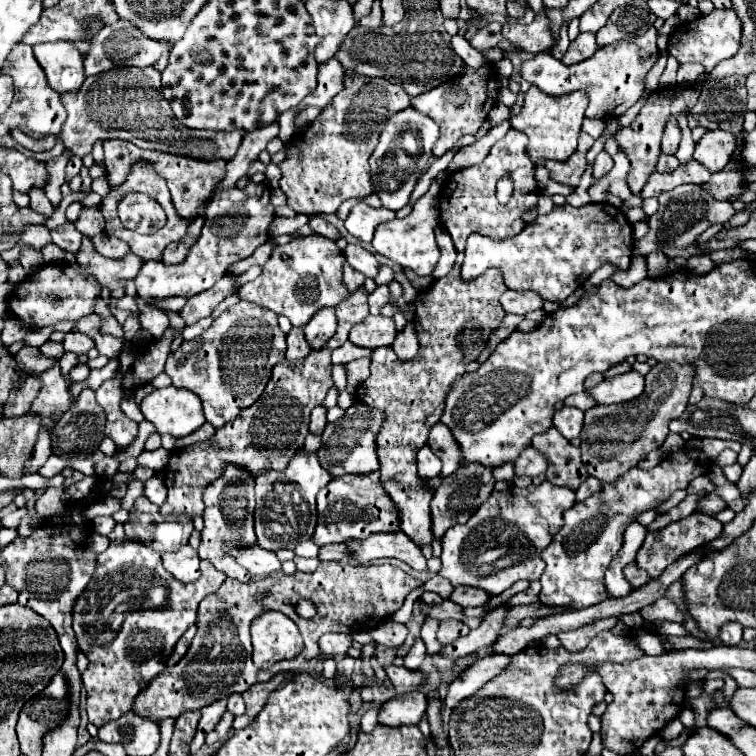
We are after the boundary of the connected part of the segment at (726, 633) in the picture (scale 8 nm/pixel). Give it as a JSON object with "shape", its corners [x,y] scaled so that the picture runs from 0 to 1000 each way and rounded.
{"shape":[[[959,825],[959,831],[954,831],[954,849],[959,854],[975,854],[980,849],[980,839],[983,839],[983,831],[975,828],[975,825]]]}

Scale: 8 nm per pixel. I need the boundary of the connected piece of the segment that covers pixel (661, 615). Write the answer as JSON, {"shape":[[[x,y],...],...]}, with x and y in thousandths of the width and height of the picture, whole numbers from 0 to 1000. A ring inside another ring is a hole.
{"shape":[[[872,791],[864,799],[853,802],[848,807],[848,815],[853,820],[861,820],[861,823],[864,820],[888,820],[888,823],[901,823],[903,820],[901,807],[888,794],[882,794],[882,791]]]}

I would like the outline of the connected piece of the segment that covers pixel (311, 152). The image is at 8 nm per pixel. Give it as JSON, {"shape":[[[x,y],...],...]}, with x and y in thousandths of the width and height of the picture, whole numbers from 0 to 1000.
{"shape":[[[475,98],[456,101],[454,119],[440,127],[440,132],[427,143],[427,148],[417,156],[417,161],[403,175],[398,175],[385,185],[388,196],[380,196],[380,209],[369,217],[374,230],[369,246],[380,259],[380,272],[398,283],[443,283],[451,267],[462,262],[483,262],[493,257],[493,243],[488,243],[488,230],[491,230],[488,206],[493,204],[501,188],[501,177],[509,161],[520,151],[541,140],[544,140],[541,124],[530,114],[522,114],[501,103],[483,103]]]}

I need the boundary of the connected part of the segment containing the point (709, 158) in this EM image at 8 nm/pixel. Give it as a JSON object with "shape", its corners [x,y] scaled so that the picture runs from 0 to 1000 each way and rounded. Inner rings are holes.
{"shape":[[[940,172],[922,188],[917,209],[930,220],[935,220],[940,228],[951,228],[962,220],[970,198],[972,198],[972,180],[967,175]]]}

